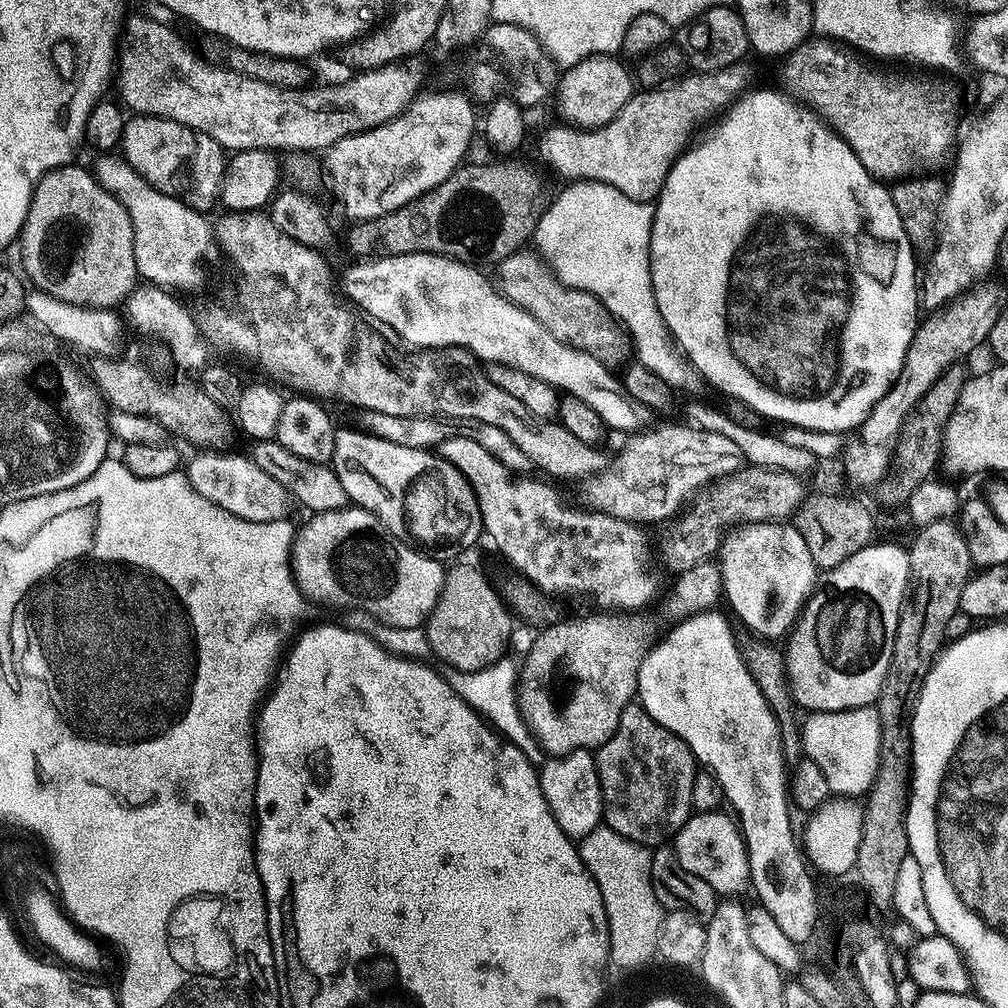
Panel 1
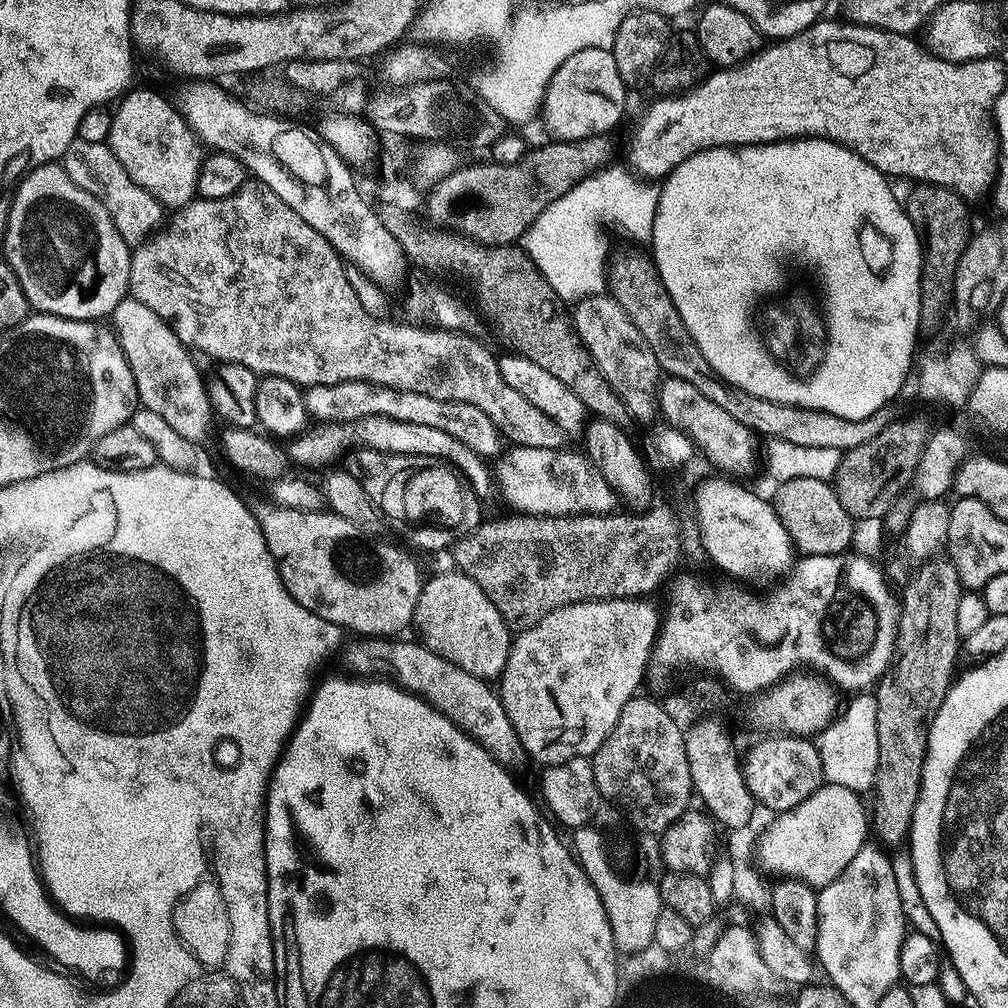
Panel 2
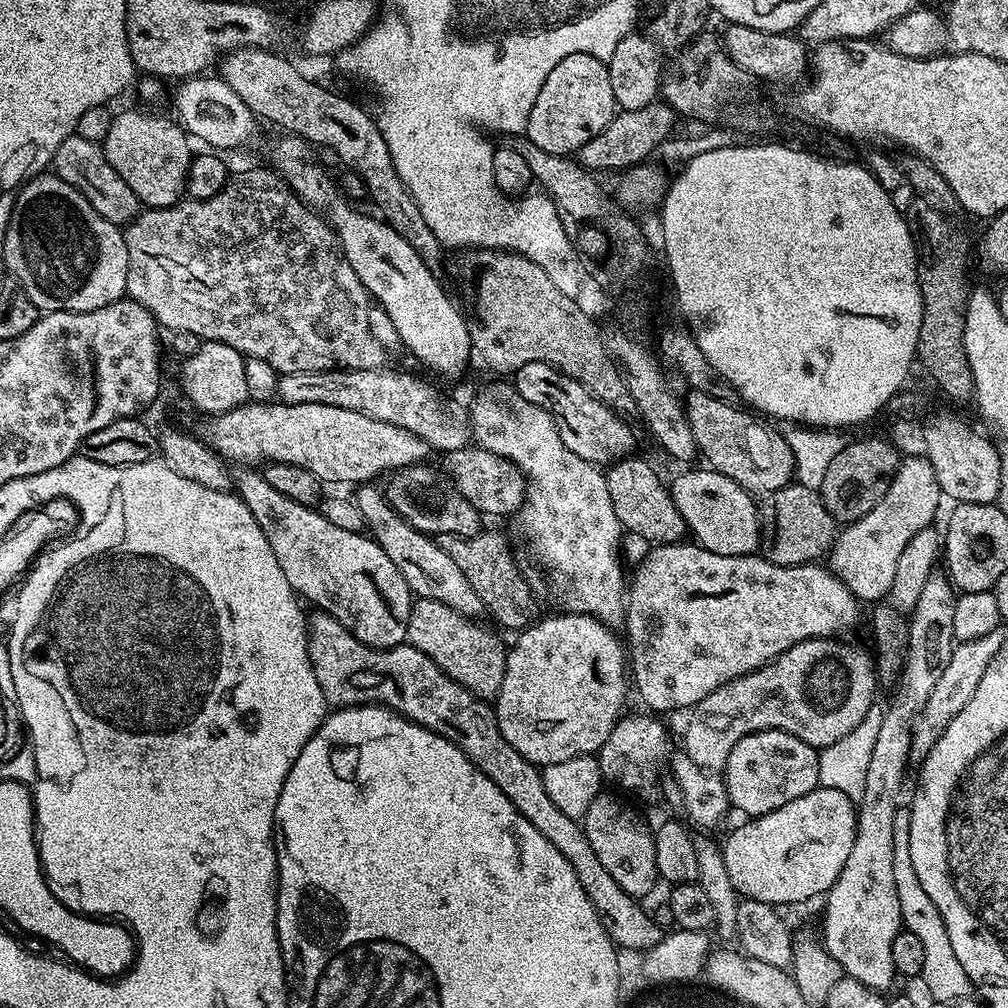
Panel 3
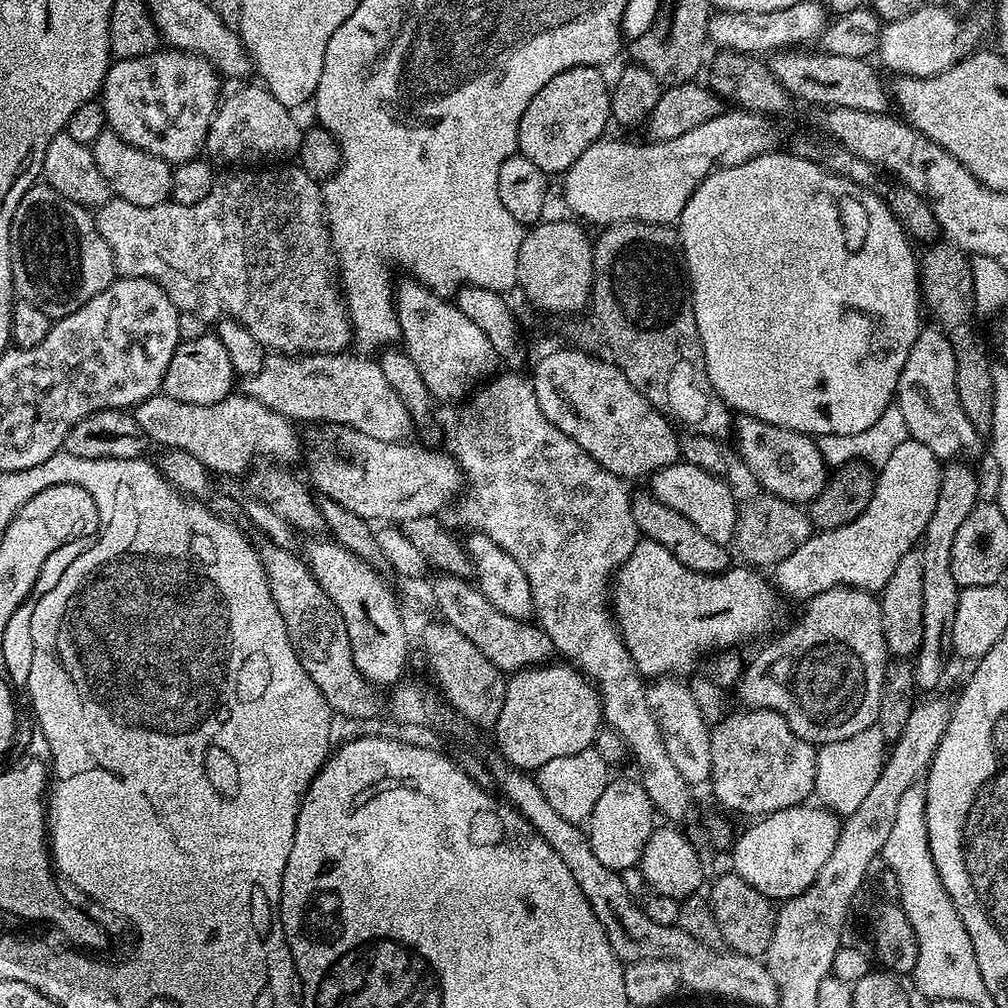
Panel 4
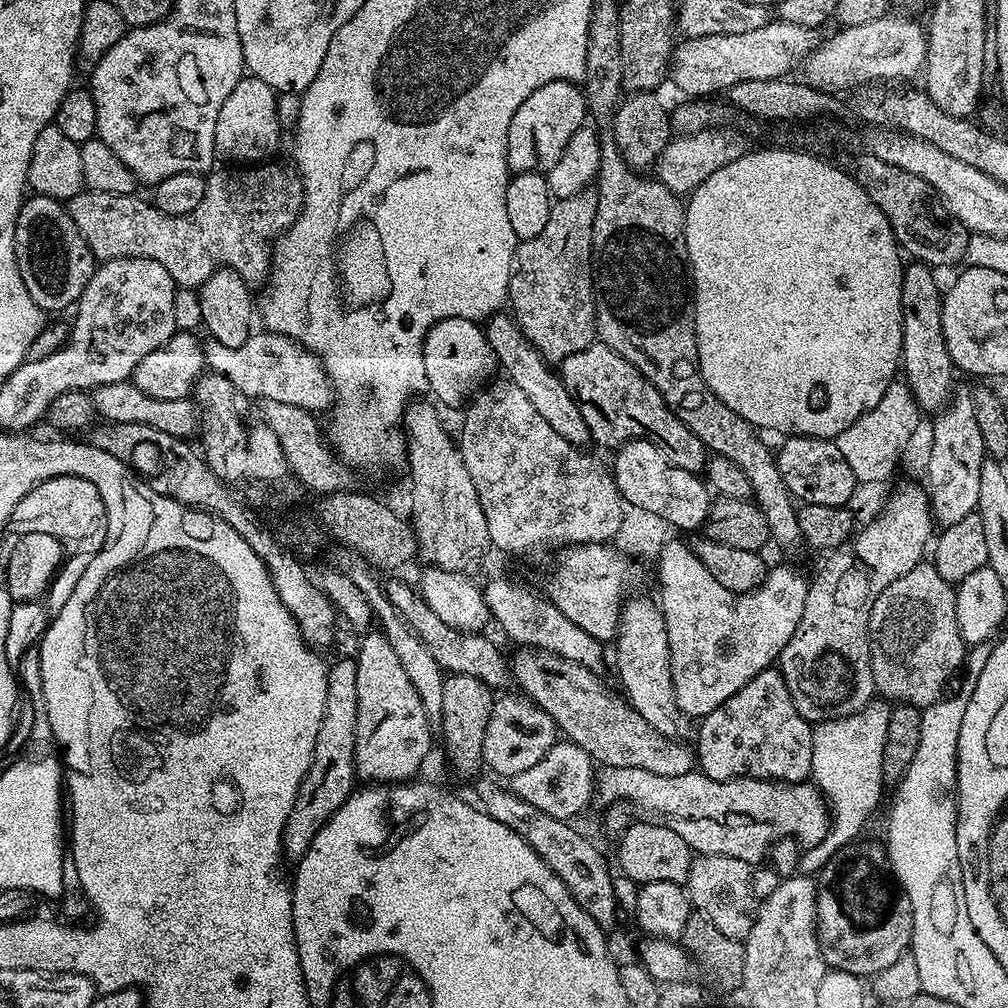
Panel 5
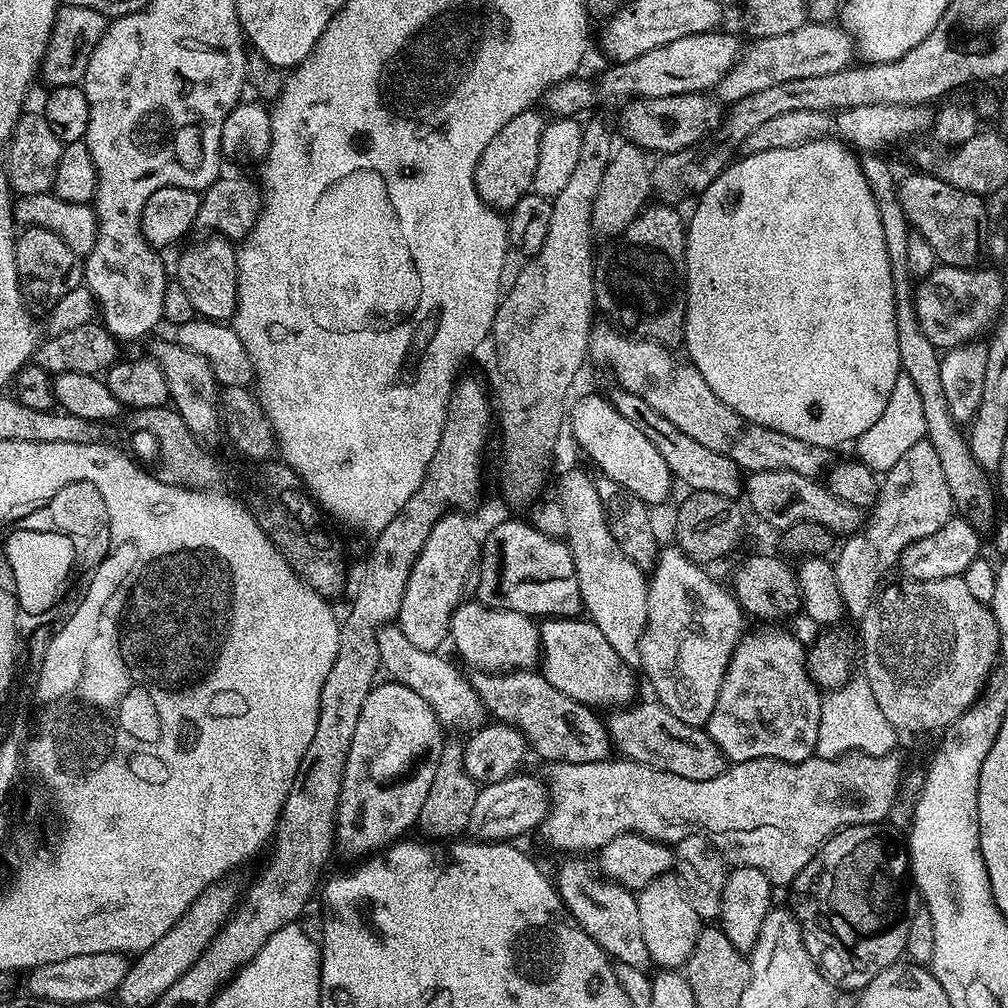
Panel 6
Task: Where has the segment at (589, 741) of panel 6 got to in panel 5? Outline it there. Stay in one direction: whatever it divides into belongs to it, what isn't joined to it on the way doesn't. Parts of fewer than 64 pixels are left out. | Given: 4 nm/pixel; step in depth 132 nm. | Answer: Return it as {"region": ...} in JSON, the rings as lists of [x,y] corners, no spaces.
{"region":[[[392,580],[389,584],[383,585],[384,593],[394,602],[394,606],[402,614],[406,623],[414,629],[422,646],[430,650],[430,658],[438,662],[438,666],[444,669],[445,673],[457,676],[466,674],[470,678],[478,678],[478,682],[487,684],[493,690],[504,688],[510,684],[510,660],[507,655],[503,656],[490,641],[487,635],[459,632],[454,626],[446,626],[430,606],[420,597],[419,591],[412,588],[404,580]]]}

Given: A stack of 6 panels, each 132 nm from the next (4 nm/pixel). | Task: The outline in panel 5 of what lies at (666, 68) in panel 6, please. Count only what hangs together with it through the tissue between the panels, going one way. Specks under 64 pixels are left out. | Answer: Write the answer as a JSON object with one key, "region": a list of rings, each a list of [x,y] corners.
{"region":[[[779,18],[762,26],[762,30],[750,30],[746,34],[710,34],[695,38],[684,38],[675,45],[670,57],[670,80],[673,80],[688,98],[708,98],[712,92],[727,93],[730,86],[738,82],[750,82],[750,78],[759,80],[778,80],[789,75],[792,67],[799,65],[816,48],[817,29],[806,26],[794,26]]]}

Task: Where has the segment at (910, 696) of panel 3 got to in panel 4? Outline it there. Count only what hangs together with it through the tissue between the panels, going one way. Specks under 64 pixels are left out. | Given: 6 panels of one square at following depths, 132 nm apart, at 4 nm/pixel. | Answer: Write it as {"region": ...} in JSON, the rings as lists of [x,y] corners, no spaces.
{"region":[[[952,462],[940,473],[938,486],[938,502],[934,506],[934,514],[930,514],[930,522],[922,537],[919,549],[922,558],[922,610],[924,611],[924,633],[920,650],[914,657],[917,689],[936,688],[944,676],[944,651],[947,653],[954,626],[954,610],[958,610],[958,598],[961,588],[954,582],[954,574],[950,570],[950,550],[954,550],[954,537],[966,522],[970,510],[981,499],[980,480],[976,472],[964,462]]]}

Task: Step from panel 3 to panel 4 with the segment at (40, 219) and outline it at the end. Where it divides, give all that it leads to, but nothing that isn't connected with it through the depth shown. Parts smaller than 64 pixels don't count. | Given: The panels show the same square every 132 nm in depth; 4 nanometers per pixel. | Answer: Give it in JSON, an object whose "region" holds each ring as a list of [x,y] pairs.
{"region":[[[43,182],[32,185],[10,222],[12,282],[19,299],[29,300],[53,318],[74,314],[94,294],[102,294],[117,279],[114,254],[98,234],[95,215],[81,204],[62,198]]]}

